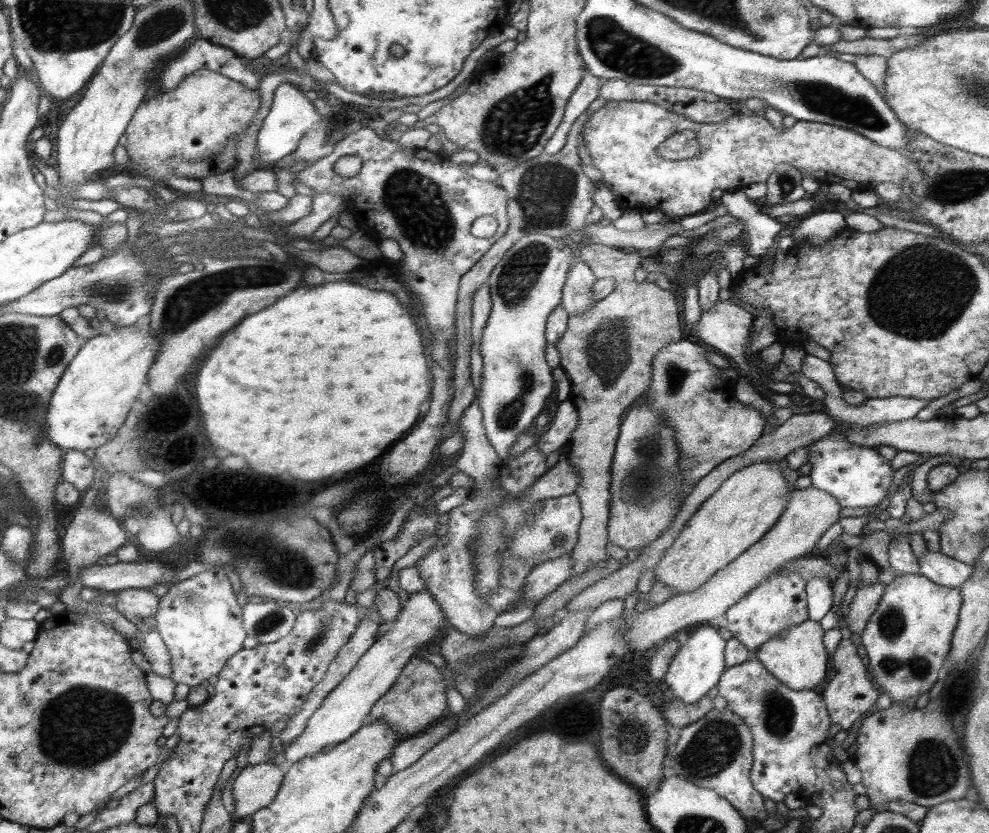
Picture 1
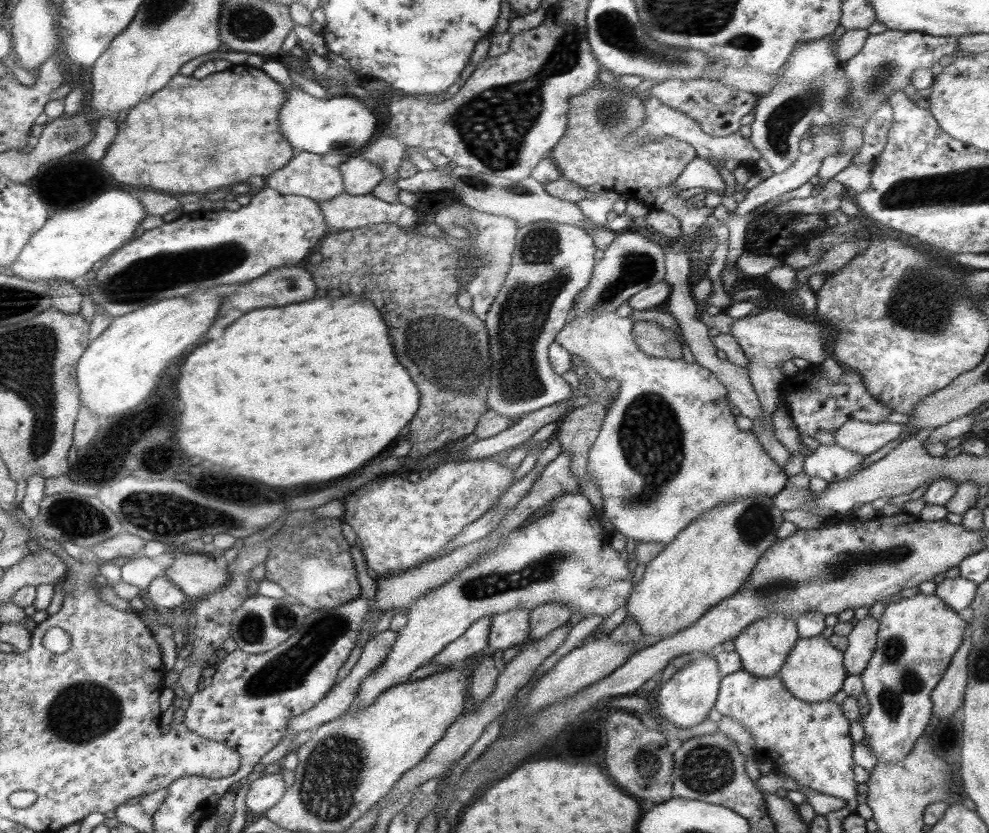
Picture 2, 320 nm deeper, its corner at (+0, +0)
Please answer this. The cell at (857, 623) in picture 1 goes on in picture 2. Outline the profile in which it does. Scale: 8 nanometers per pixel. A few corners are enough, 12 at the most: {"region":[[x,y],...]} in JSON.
{"region":[[870,614],[847,636],[843,666],[860,675],[876,648],[879,620]]}

